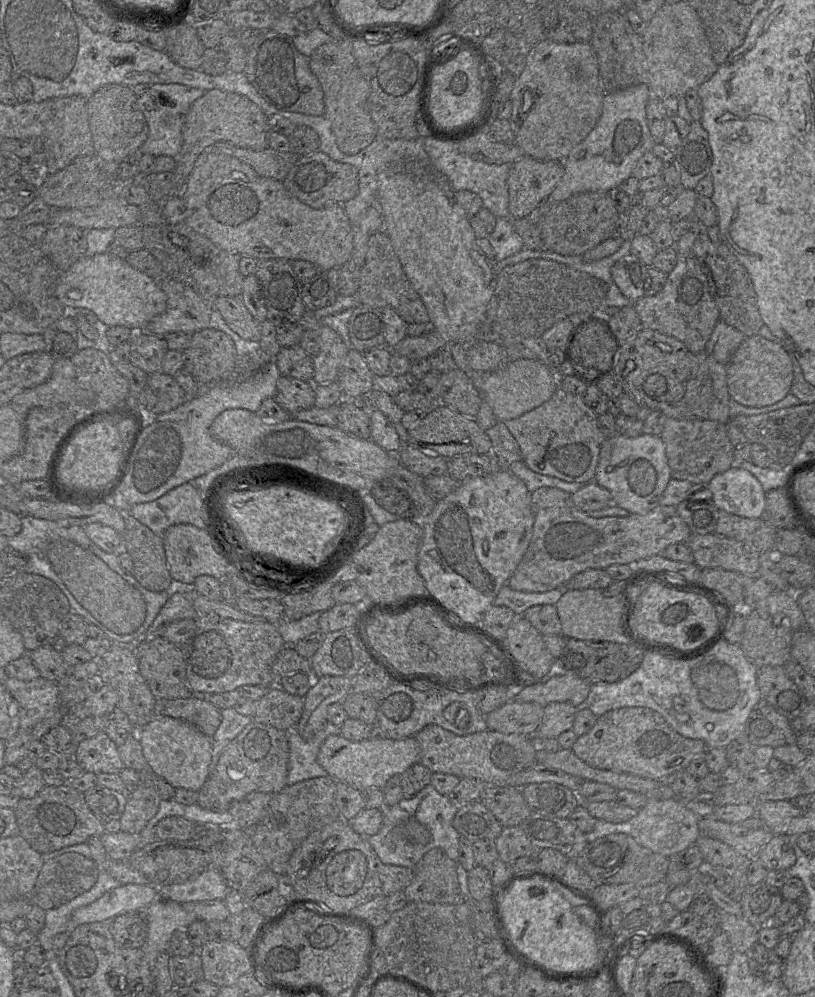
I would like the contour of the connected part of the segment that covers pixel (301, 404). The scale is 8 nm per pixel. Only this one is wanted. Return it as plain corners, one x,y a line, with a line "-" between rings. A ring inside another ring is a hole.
280,376
274,399
291,416
315,405
315,385
292,377

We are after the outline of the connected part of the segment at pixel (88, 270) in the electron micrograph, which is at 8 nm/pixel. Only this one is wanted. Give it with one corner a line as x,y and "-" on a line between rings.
108,251
83,256
67,271
60,273
55,295
66,309
88,309
94,312
103,329
123,326
143,331
155,316
167,308
167,296
159,280
138,271
126,259

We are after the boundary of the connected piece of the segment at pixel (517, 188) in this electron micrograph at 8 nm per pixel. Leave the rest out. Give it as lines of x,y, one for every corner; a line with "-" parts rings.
527,155
515,161
507,179
512,219
528,217
546,200
564,172
562,161
541,161

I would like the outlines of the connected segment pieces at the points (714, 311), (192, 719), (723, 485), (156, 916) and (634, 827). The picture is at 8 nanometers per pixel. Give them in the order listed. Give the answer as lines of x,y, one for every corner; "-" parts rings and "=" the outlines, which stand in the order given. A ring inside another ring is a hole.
677,253
674,269
668,273
663,288
652,296
644,296
632,303
643,329
658,331
682,342
693,354
701,354
716,323
719,309
712,296
708,277
695,258
689,253
=
196,697
156,699
154,716
170,716
196,726
211,738
221,723
221,710
=
733,465
728,470
715,475
707,486
712,492
711,501
719,510
745,518
762,518
766,492
758,479
739,465
=
157,899
147,908
148,937
142,948
154,980
154,963
161,953
168,952
168,941
178,930
185,930
195,917
177,902
=
647,799
646,804
638,809
637,814
626,822
609,823
597,820
593,830
584,833
587,842
614,833
624,833
633,837
637,843
665,857
678,854
694,845
700,836
698,829
699,817
686,808
679,799

